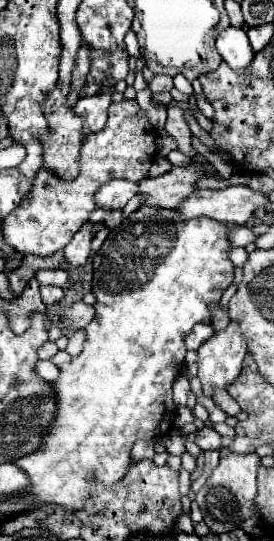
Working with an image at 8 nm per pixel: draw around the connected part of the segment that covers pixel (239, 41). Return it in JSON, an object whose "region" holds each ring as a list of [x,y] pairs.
{"region":[[[226,27],[224,31],[220,31],[220,35],[216,39],[216,49],[234,71],[244,69],[254,57],[246,31],[238,29],[238,27]]]}

